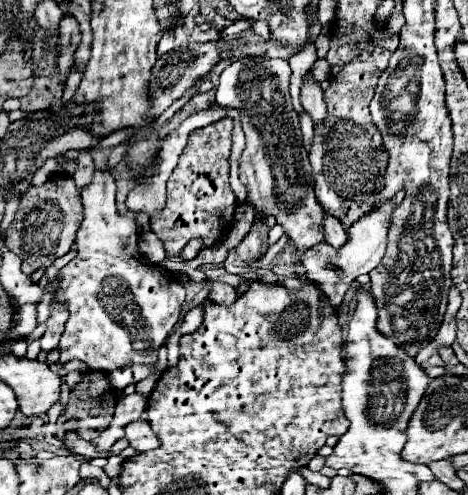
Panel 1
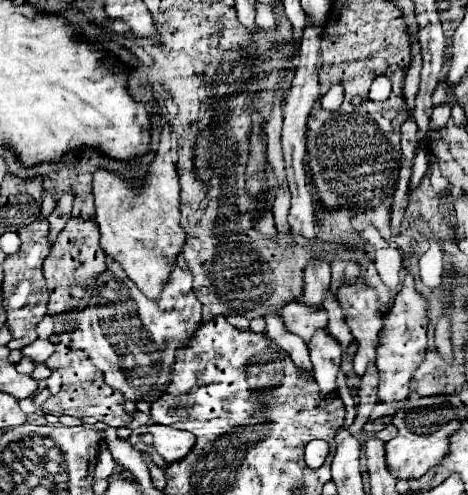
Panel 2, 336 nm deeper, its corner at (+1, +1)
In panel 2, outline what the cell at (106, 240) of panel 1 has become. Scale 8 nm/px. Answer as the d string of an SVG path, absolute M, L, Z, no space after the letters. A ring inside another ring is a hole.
M174 263L172 277L162 287L160 299L148 297L132 297L118 293L118 299L84 307L80 311L68 311L68 315L60 315L64 323L76 323L70 331L72 345L88 353L94 367L104 373L104 379L110 387L124 393L126 399L144 399L154 401L166 391L170 383L170 371L174 363L174 351L184 343L202 321L202 305L192 293L192 273ZM144 375L144 385L132 385L132 377Z

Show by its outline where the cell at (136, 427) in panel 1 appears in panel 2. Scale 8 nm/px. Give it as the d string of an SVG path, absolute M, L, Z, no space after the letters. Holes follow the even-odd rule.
M150 425L146 427L148 433L154 435L154 449L164 457L166 463L180 461L188 455L192 445L196 443L196 437L188 431L178 431L164 425Z

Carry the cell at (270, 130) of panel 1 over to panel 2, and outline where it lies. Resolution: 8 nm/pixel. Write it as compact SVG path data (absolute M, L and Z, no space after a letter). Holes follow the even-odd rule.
M354 279L354 281L344 281L338 291L336 297L340 301L340 307L344 311L344 321L350 327L354 339L360 343L356 355L354 355L354 373L356 375L364 375L368 363L376 361L376 347L378 347L378 333L384 327L382 325L382 309L378 307L378 297L376 297L376 289L368 287L362 279Z

